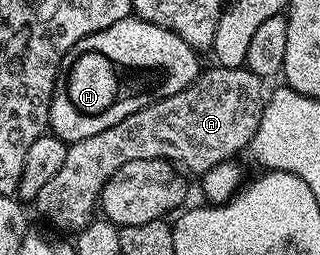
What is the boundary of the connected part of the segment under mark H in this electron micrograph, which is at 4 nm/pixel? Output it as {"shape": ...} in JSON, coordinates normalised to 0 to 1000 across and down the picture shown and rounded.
{"shape":[[[428,63],[375,78],[288,141],[263,141],[181,259],[181,310],[156,396],[153,522],[209,565],[247,557],[275,533],[300,533],[300,518],[325,518],[325,502],[350,502],[350,486],[375,486],[388,455],[413,455],[413,439],[438,439],[438,424],[463,408],[575,361],[575,345],[622,298],[619,227],[622,200],[594,180],[588,157]]]}

